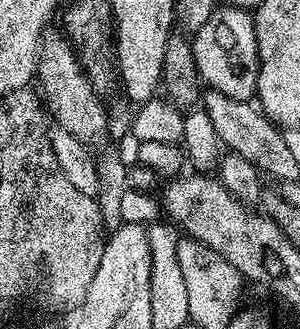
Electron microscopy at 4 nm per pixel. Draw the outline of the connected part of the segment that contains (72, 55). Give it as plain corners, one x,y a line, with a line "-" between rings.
46,31
41,38
41,52
37,56
35,80
36,83
41,83
40,91
43,93
48,115
57,119
57,128
67,130
67,134
71,134
71,138
78,140
84,148
104,149
110,139
107,108
105,110
101,105
99,93
91,86
80,55
68,39
60,31
57,32

